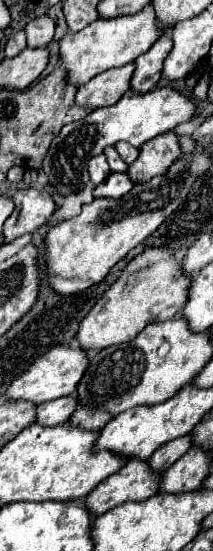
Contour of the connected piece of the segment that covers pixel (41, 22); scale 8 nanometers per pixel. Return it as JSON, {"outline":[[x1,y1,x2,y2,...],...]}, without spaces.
{"outline":[[38,16,38,18,34,18,26,24,24,32,28,36,28,46,30,48,48,46,52,36,54,36,54,20,50,16]]}

